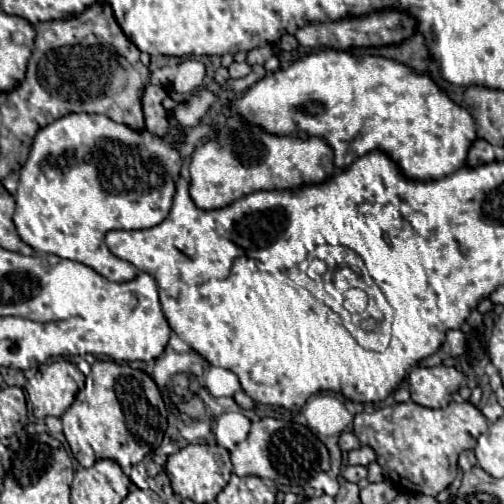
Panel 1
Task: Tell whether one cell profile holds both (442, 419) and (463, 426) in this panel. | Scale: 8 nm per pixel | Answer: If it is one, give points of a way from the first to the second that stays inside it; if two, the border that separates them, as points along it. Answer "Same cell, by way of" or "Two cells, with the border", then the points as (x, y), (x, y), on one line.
Same cell, by way of (453, 426)

